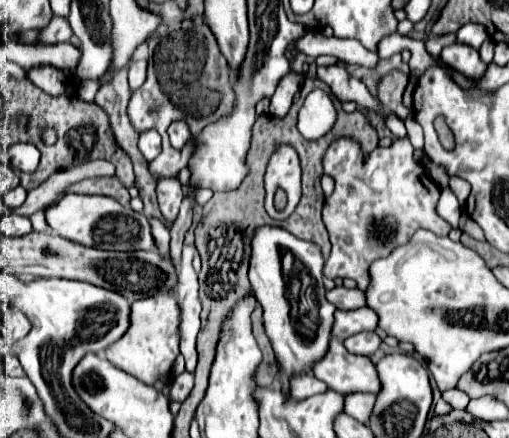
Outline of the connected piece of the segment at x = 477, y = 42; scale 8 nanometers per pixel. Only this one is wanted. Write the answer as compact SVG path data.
M466 24L462 26L458 32L456 32L456 42L460 44L468 44L472 46L474 50L480 50L482 42L488 38L486 34L486 28L480 26L480 24Z

